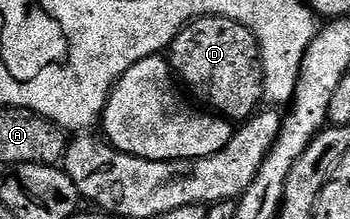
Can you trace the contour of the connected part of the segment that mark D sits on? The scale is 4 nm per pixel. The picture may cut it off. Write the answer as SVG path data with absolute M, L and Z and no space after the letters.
M210 16L195 19L171 42L169 61L176 79L184 87L187 85L204 102L200 102L204 107L232 123L246 122L260 109L259 102L264 101L259 45L239 22Z

